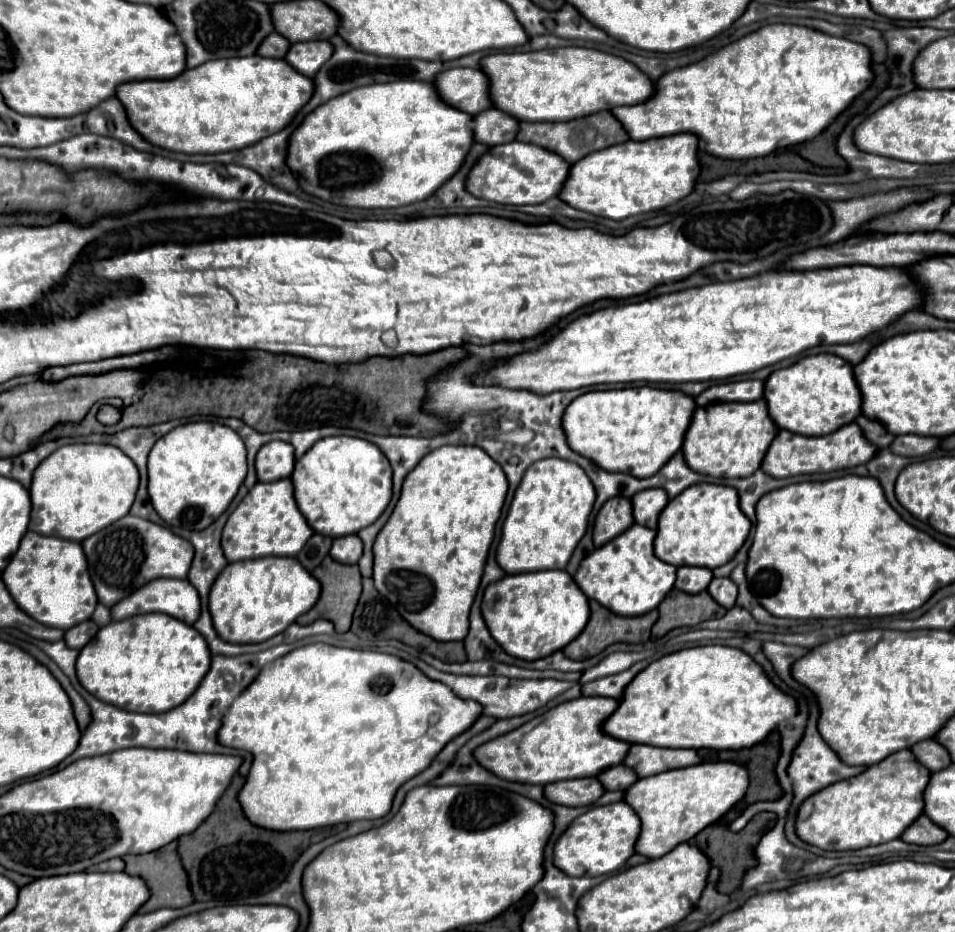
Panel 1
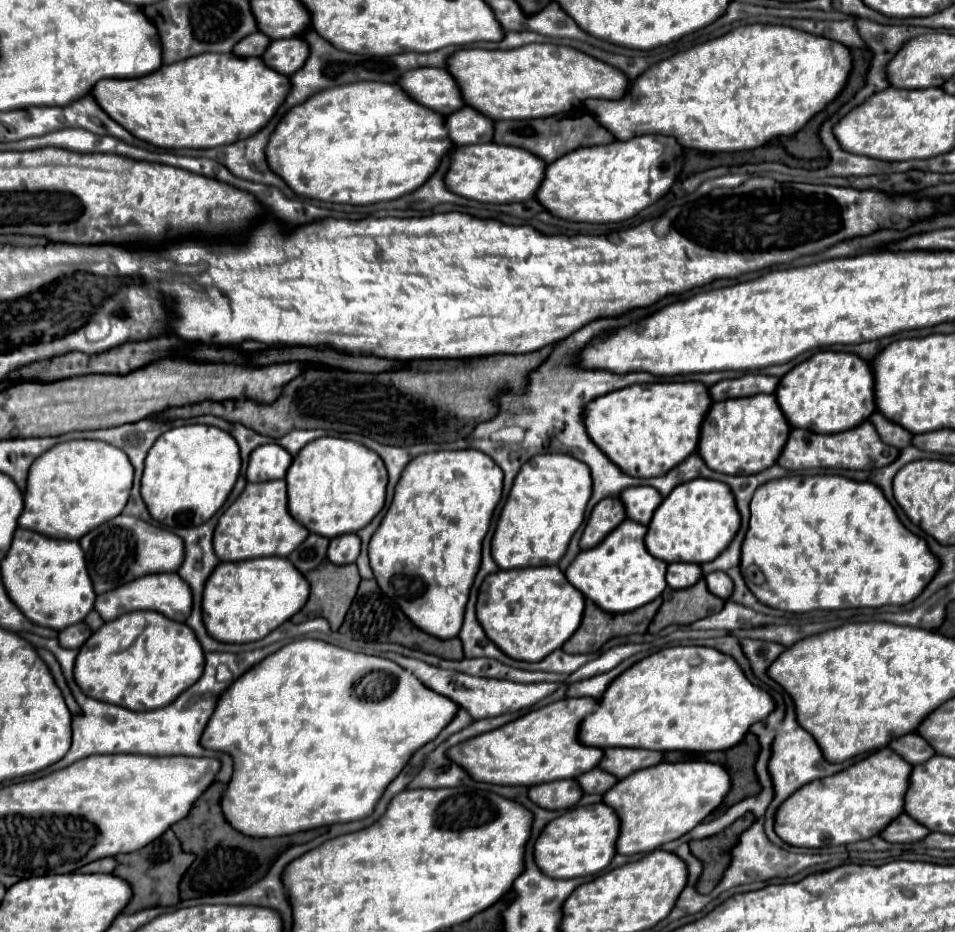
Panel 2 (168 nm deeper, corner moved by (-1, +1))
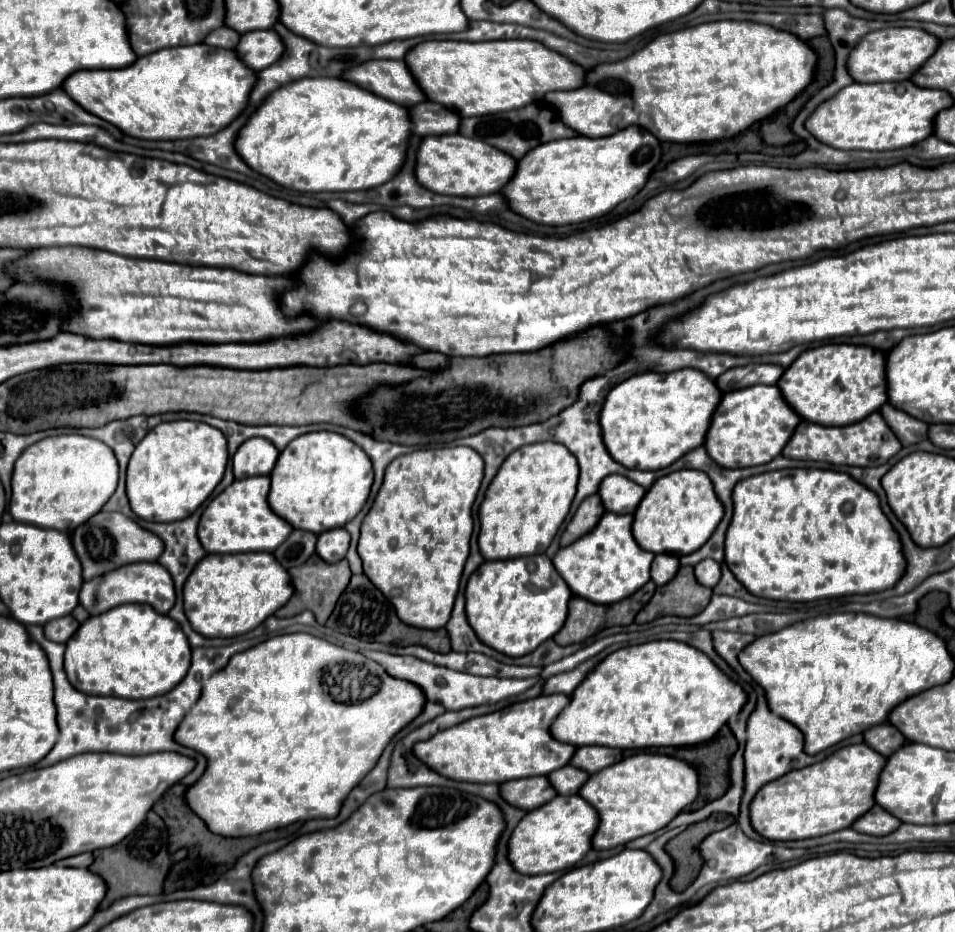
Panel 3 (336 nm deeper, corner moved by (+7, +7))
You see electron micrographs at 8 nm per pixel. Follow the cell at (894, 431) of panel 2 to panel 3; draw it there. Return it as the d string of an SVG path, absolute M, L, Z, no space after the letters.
M884 404L880 408L880 414L882 414L882 418L886 418L886 424L890 426L890 430L894 430L894 434L902 442L902 446L910 446L910 444L916 444L926 438L926 430L928 430L926 422L912 418L906 412L896 410L890 404Z

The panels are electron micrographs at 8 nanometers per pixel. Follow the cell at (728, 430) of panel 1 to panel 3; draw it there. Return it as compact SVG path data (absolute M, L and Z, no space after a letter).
M750 386L750 390L724 394L712 414L704 442L704 448L714 462L726 468L746 468L766 464L776 458L800 422L798 414L794 414L780 396L782 394L776 386Z

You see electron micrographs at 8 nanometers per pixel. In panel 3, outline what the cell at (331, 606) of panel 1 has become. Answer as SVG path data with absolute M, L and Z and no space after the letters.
M312 556L306 564L294 568L294 570L288 570L288 572L290 572L292 582L294 582L294 596L292 596L292 600L286 606L282 606L276 612L276 616L278 618L290 618L290 616L300 614L304 610L310 610L310 612L314 612L318 624L324 624L328 620L328 616L332 614L332 610L334 610L340 594L344 592L344 588L350 582L348 562L346 560L340 560L336 564L326 564L322 558Z

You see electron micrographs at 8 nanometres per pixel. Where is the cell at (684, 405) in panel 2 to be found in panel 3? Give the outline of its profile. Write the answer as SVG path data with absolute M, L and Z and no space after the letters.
M686 368L670 374L646 372L620 382L602 404L600 426L610 456L636 470L660 470L704 444L712 412L722 392L706 374Z

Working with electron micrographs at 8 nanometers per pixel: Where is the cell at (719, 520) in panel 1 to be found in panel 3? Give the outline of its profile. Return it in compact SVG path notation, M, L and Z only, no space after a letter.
M678 470L658 478L646 492L634 514L632 534L638 546L654 554L686 556L706 544L724 516L724 506L714 494L714 486L700 470Z

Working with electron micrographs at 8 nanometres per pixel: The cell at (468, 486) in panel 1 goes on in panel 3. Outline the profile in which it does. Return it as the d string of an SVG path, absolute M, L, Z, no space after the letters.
M436 448L416 450L394 458L386 468L384 484L362 522L362 536L358 540L358 554L364 562L364 574L386 594L394 604L402 622L414 628L438 630L450 620L454 598L460 586L462 570L470 554L472 536L472 506L484 478L482 456L468 448Z

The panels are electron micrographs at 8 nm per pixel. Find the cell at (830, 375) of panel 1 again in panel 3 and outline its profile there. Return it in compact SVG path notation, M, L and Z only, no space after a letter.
M826 344L802 352L778 380L782 398L790 408L808 422L822 426L846 426L860 422L886 402L886 354L870 346Z

